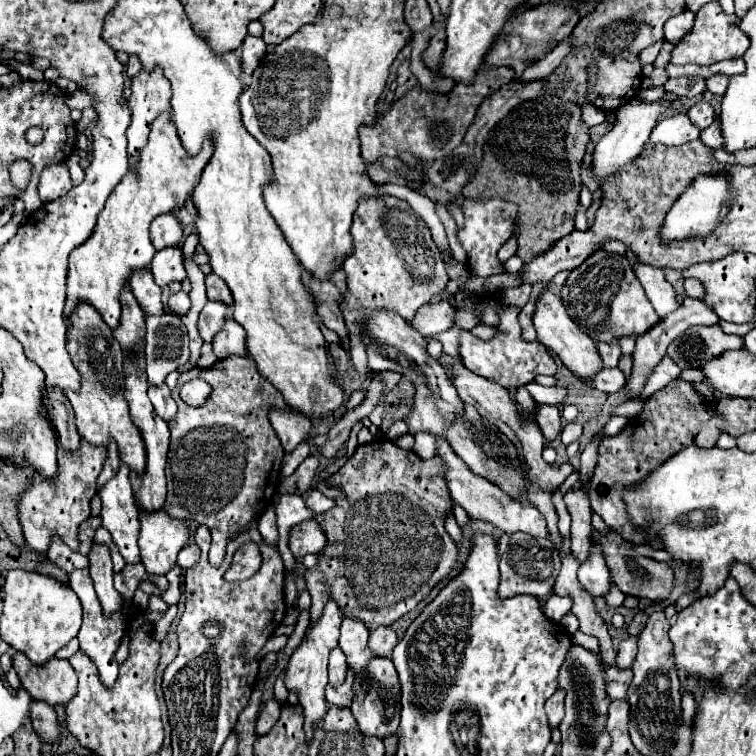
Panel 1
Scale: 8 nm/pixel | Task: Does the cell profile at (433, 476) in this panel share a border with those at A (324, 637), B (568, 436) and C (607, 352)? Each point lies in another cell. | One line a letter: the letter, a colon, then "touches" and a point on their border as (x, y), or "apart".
A: touches (324, 610)
B: apart
C: apart

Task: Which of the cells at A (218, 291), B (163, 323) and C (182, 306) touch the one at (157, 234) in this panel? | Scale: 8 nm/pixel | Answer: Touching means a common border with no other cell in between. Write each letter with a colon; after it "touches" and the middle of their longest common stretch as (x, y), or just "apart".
A: apart
B: apart
C: apart

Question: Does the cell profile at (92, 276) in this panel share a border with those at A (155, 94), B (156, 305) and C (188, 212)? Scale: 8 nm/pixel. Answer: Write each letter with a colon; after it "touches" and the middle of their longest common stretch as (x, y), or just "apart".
A: touches (146, 142)
B: touches (133, 275)
C: touches (182, 206)

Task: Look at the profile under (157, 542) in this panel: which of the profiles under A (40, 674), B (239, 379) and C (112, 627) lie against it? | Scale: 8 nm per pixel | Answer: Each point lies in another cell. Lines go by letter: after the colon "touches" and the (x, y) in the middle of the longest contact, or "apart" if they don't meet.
A: apart
B: touches (171, 517)
C: apart

